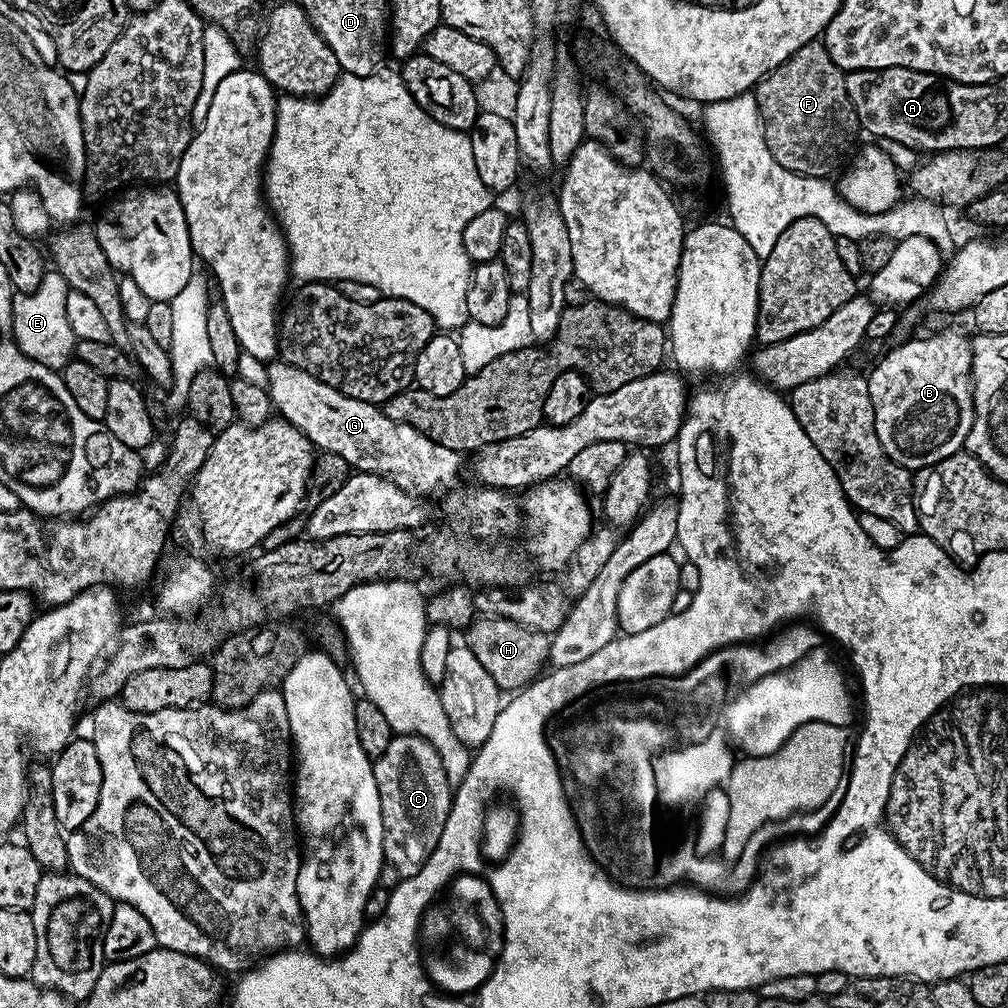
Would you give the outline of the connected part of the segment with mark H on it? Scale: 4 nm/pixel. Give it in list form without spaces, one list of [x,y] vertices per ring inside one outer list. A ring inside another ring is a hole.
[[[484,616],[473,620],[463,636],[463,643],[470,650],[470,654],[474,654],[478,662],[482,662],[486,674],[490,674],[496,685],[508,694],[515,694],[520,689],[527,688],[545,671],[548,664],[549,637],[543,632],[518,626],[518,622],[500,620],[497,616]]]

